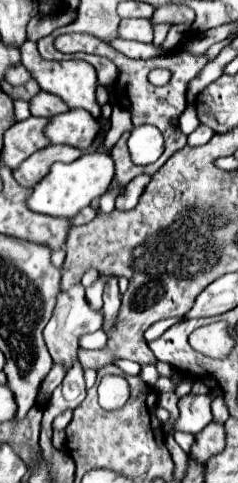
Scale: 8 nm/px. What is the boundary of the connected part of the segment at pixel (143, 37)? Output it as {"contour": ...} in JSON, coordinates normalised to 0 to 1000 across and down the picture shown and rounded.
{"contour":[[[513,39],[496,64],[513,81],[563,81],[597,89],[639,85],[639,48],[613,39]]]}

